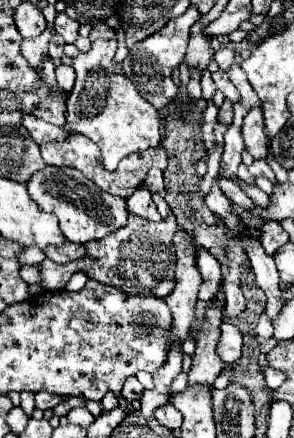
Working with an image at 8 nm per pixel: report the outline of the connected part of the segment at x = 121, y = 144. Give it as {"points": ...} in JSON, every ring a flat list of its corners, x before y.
{"points":[[95,40,91,50,73,58,77,80,67,100,67,130,79,132,91,138,103,154,103,166,115,170,119,160,131,152,159,146,161,120,151,102,143,100,133,82,125,76,121,64,115,64,115,46,103,40]]}

